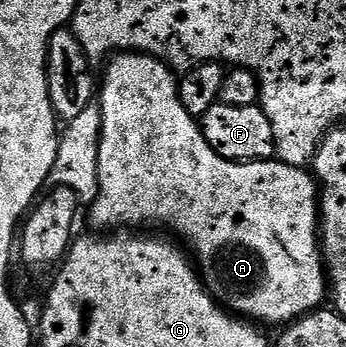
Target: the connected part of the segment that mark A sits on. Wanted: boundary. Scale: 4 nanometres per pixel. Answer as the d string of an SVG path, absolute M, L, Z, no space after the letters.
M119 51L109 58L108 64L110 66L106 69L106 78L103 81L101 78L100 81L102 138L98 140L98 197L88 209L91 223L99 225L102 228L99 230L102 231L118 231L123 227L130 227L126 225L167 225L168 228L175 229L182 236L181 244L196 258L197 268L210 296L223 309L247 322L257 323L262 327L267 327L266 325L285 327L297 321L299 317L315 312L328 297L328 282L320 252L320 189L315 178L305 168L285 165L277 159L229 161L216 155L216 151L208 147L199 122L192 115L188 115L188 111L184 111L184 103L180 103L178 94L178 81L165 61L160 61L149 53Z

